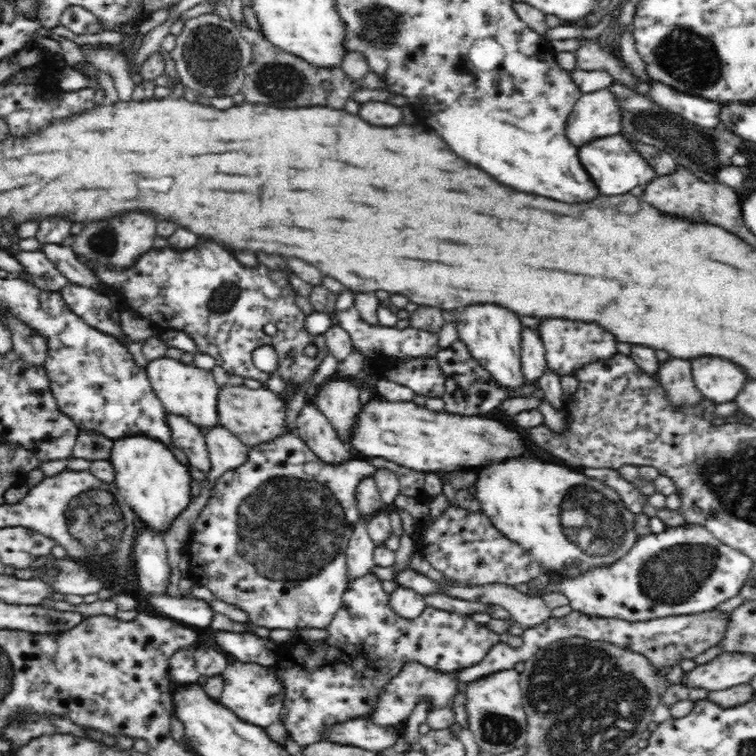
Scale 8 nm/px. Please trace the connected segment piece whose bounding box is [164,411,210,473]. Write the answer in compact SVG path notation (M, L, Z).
M168 411L164 414L164 425L170 432L170 446L177 447L186 454L188 465L208 473L210 461L199 427L190 422L186 416Z

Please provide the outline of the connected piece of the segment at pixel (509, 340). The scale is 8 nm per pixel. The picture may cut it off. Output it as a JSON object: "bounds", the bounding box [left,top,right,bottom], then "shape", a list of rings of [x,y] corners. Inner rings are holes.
{"bounds":[458,306,530,399],"shape":[[[474,306],[464,308],[458,313],[458,337],[466,343],[470,354],[485,368],[491,379],[497,384],[510,399],[525,399],[526,386],[530,385],[524,369],[522,369],[521,344],[519,328],[521,323],[514,312],[508,312],[498,306]]]}

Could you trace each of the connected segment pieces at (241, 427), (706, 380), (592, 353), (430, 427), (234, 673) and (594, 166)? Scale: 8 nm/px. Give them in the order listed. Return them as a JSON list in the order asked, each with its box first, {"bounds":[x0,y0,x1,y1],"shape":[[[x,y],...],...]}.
[{"bounds":[215,382,286,446],"shape":[[[224,382],[217,388],[215,408],[218,413],[218,424],[230,430],[247,446],[268,442],[278,437],[284,430],[282,418],[286,408],[282,405],[280,396],[265,385],[260,388],[250,388],[246,382],[243,384]]]},{"bounds":[692,356,752,404],"shape":[[[716,356],[692,360],[692,376],[699,394],[718,404],[735,401],[752,380],[740,364]]]},{"bounds":[540,320,616,374],"shape":[[[548,320],[541,325],[540,333],[542,333],[546,347],[547,366],[556,369],[560,374],[573,374],[573,370],[584,363],[608,356],[616,351],[616,340],[608,332],[600,330],[596,324],[574,324],[566,320]]]},{"bounds":[345,392,522,473],"shape":[[[373,392],[351,420],[345,444],[359,457],[381,457],[423,472],[450,473],[458,468],[479,468],[488,461],[522,455],[518,435],[486,416],[430,410],[414,400],[389,400]]]},{"bounds":[218,660,283,728],"shape":[[[237,660],[229,663],[222,673],[225,686],[218,698],[222,704],[230,707],[240,719],[250,724],[266,728],[278,721],[278,713],[283,705],[283,687],[269,667]]]},{"bounds":[577,133,654,194],"shape":[[[619,133],[608,136],[592,137],[577,146],[577,157],[589,179],[604,194],[630,190],[634,184],[644,184],[654,174],[643,158],[637,155],[632,145]]]}]

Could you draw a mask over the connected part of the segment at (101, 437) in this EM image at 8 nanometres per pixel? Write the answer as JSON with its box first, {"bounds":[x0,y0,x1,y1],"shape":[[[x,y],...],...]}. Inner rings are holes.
{"bounds":[71,428,112,462],"shape":[[[79,428],[71,455],[73,458],[82,458],[90,462],[92,460],[109,460],[112,442],[112,439],[97,429]]]}

